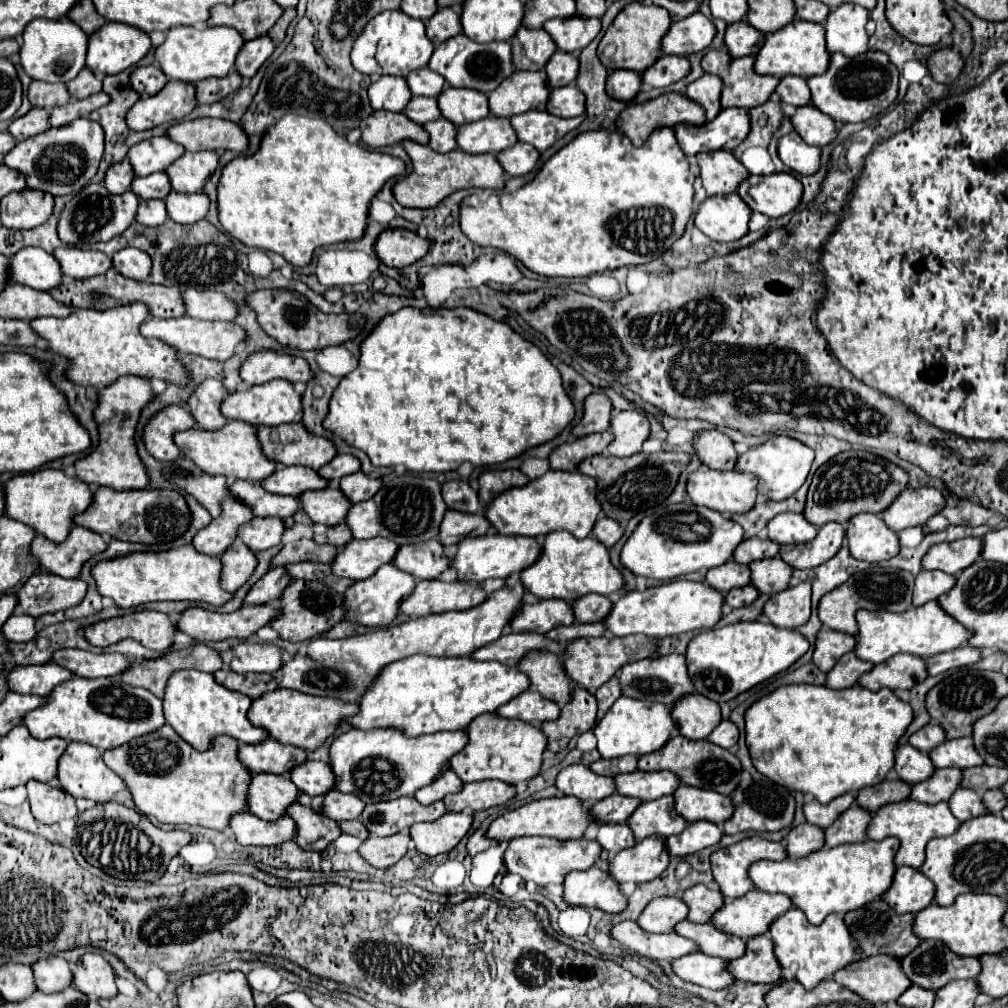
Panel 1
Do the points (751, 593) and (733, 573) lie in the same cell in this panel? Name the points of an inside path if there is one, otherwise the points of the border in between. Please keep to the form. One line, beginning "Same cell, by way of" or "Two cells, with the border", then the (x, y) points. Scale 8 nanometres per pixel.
Two cells, with the border (725, 594), (728, 591), (733, 590), (733, 588), (745, 587), (751, 584)

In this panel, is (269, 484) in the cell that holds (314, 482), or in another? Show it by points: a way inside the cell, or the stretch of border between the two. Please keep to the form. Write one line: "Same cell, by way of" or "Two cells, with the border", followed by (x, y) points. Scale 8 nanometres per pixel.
Same cell, by way of (287, 479), (276, 489)

